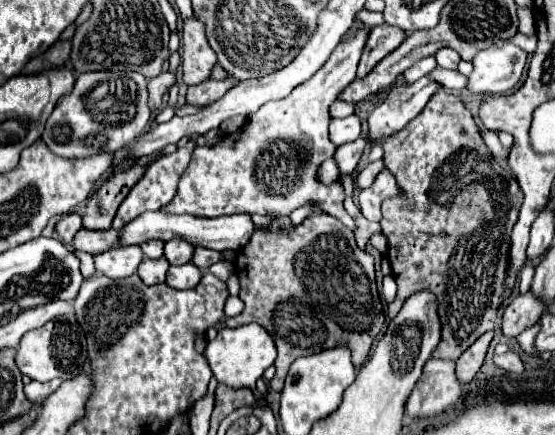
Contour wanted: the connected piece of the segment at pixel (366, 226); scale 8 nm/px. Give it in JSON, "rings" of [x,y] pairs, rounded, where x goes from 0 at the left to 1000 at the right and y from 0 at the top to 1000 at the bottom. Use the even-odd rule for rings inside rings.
{"rings":[[[649,490],[638,499],[638,513],[641,513],[638,540],[641,540],[641,559],[645,559],[649,572],[659,572],[659,559],[667,554],[667,545],[674,536],[688,536],[688,522],[681,513],[670,513],[670,508],[656,503]]]}

